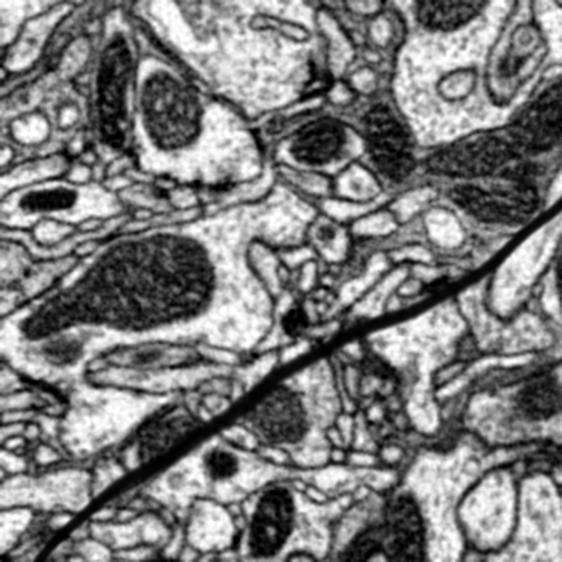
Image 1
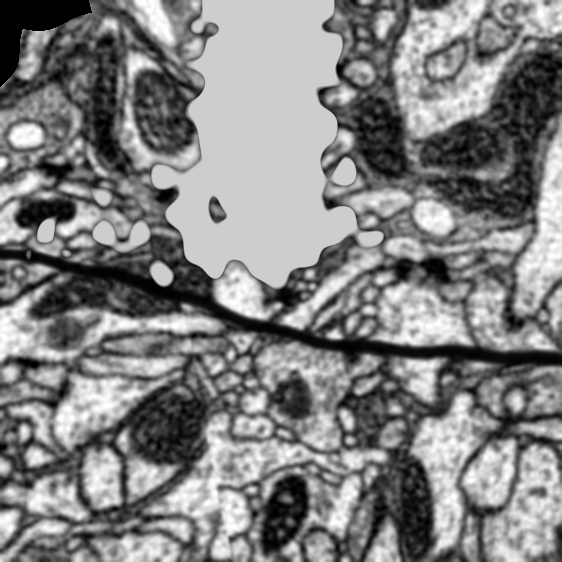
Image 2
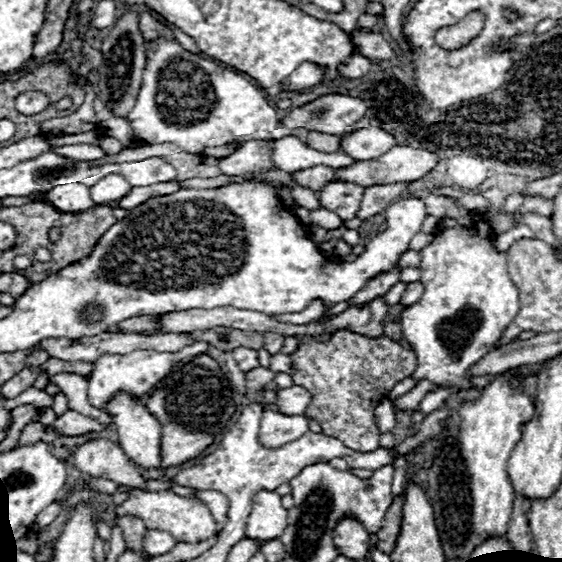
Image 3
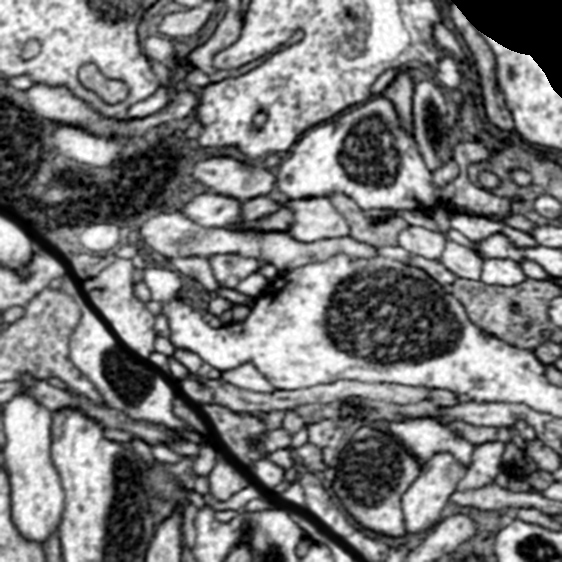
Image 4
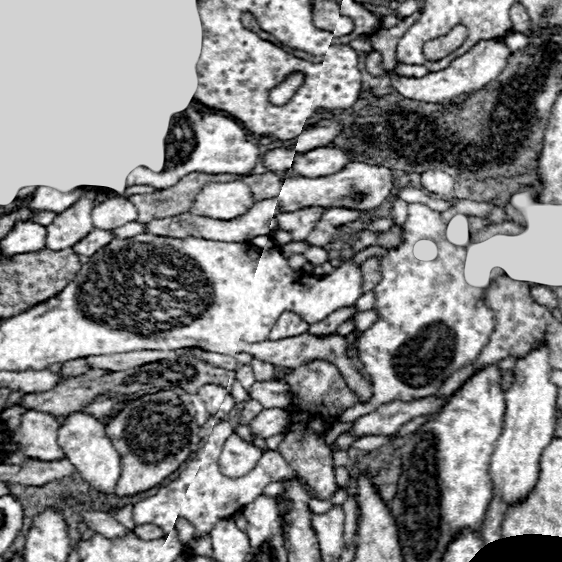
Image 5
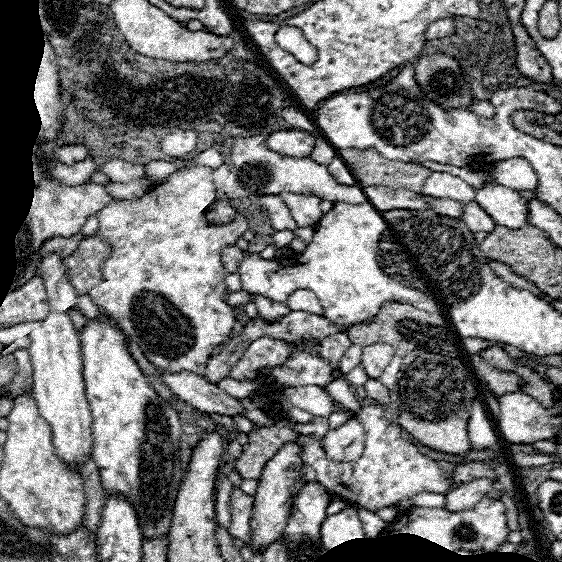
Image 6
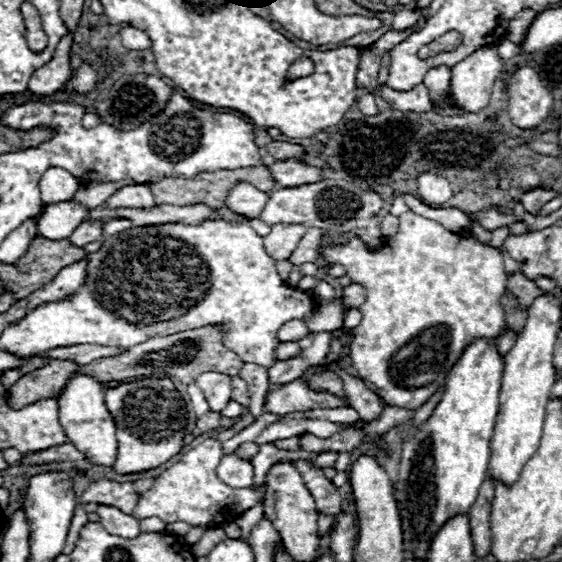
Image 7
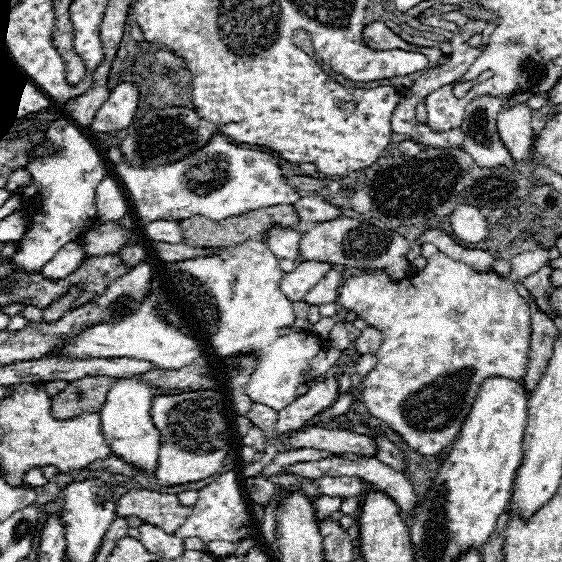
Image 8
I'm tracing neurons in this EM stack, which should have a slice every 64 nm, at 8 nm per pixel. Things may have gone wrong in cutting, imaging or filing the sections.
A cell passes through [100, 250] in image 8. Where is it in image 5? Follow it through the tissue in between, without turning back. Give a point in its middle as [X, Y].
[67, 229]

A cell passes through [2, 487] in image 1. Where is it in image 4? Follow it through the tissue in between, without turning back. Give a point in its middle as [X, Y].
[452, 531]

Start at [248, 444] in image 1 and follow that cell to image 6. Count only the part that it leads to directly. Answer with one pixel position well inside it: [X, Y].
[345, 443]

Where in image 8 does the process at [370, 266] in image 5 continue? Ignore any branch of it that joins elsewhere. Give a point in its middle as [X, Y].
[368, 343]

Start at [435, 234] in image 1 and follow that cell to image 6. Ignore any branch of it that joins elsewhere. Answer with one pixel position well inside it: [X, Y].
[182, 142]

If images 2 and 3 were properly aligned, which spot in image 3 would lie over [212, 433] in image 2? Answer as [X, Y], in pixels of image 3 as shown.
[246, 431]

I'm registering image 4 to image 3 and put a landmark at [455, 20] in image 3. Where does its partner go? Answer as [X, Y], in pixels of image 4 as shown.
[107, 78]

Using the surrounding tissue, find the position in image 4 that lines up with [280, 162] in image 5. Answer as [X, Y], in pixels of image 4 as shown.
[256, 187]

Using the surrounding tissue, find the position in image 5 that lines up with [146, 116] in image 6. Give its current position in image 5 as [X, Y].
[467, 153]

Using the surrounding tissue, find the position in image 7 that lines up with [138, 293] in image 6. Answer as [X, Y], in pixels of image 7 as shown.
[446, 327]

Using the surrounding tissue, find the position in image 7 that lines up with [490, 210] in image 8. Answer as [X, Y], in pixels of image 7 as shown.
[456, 166]

